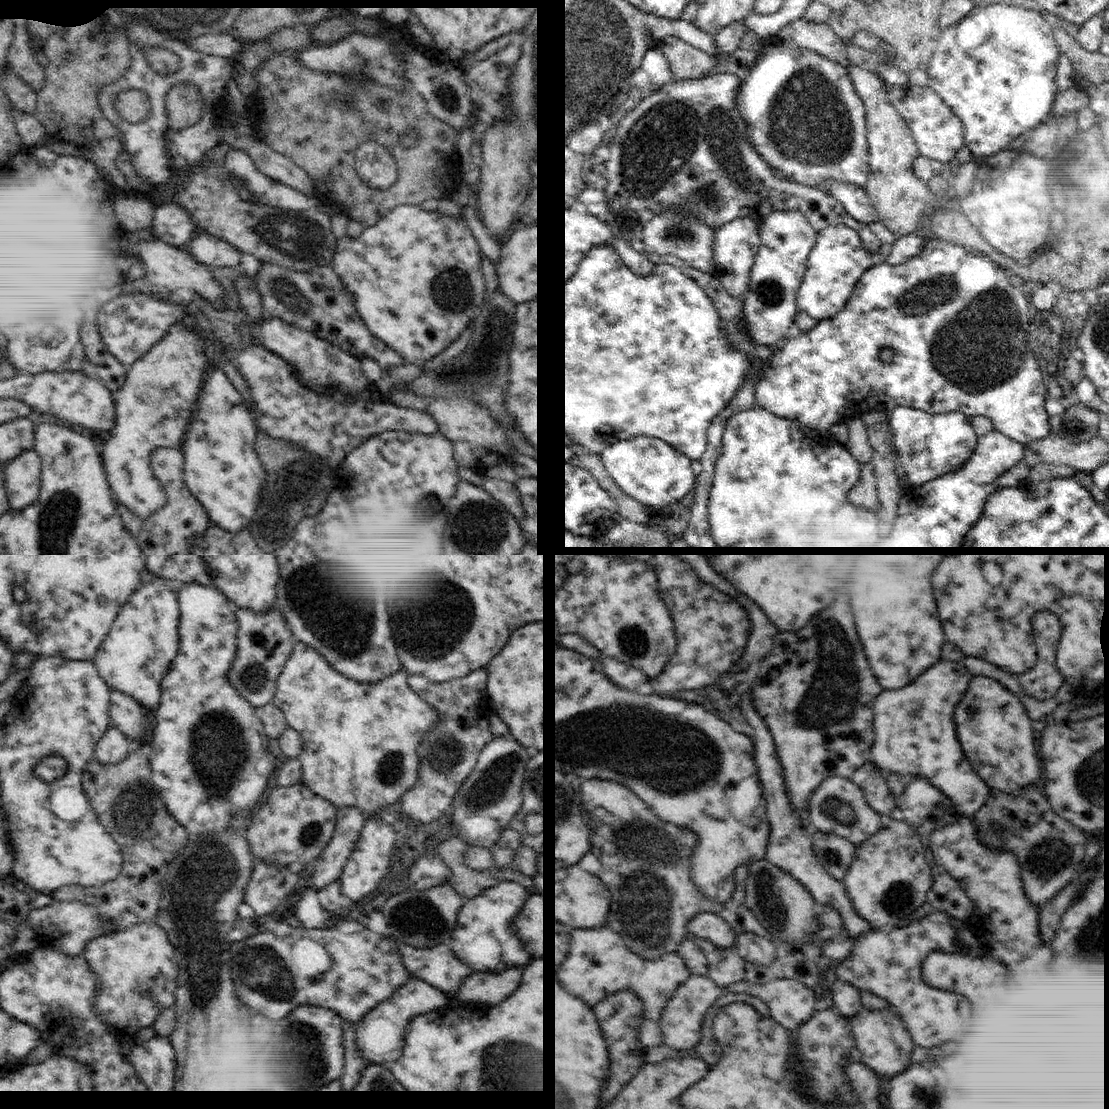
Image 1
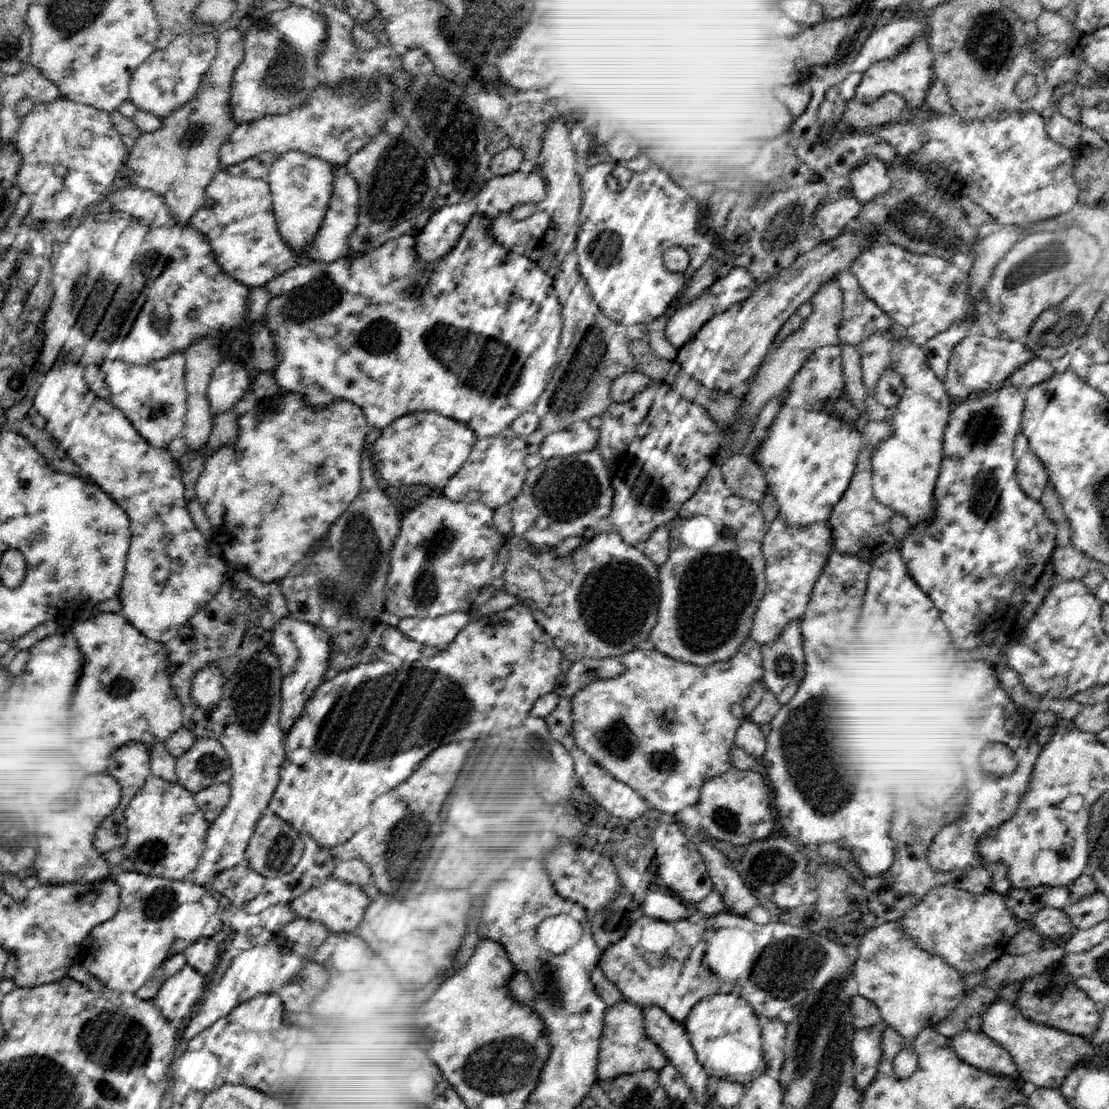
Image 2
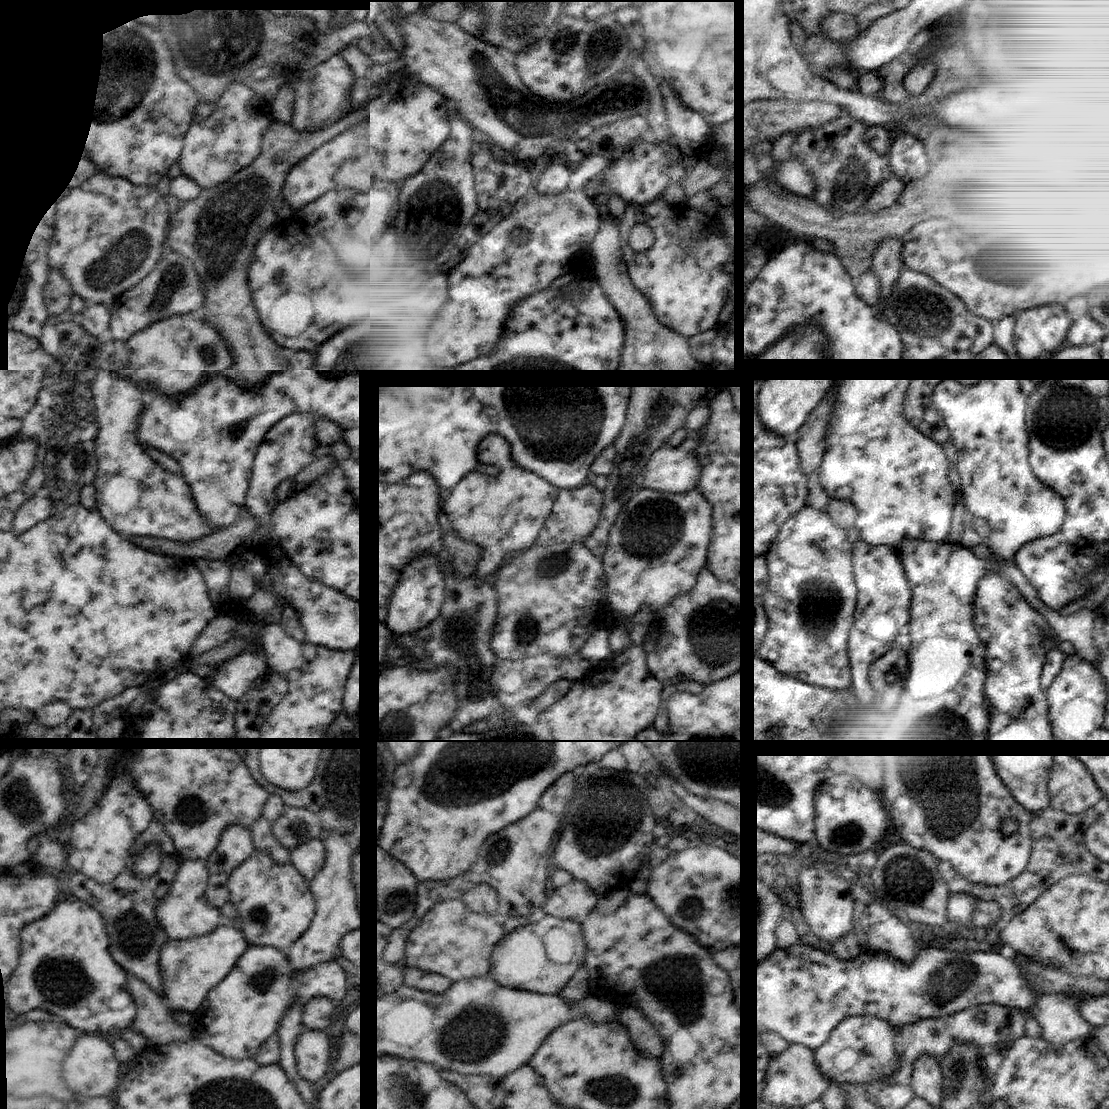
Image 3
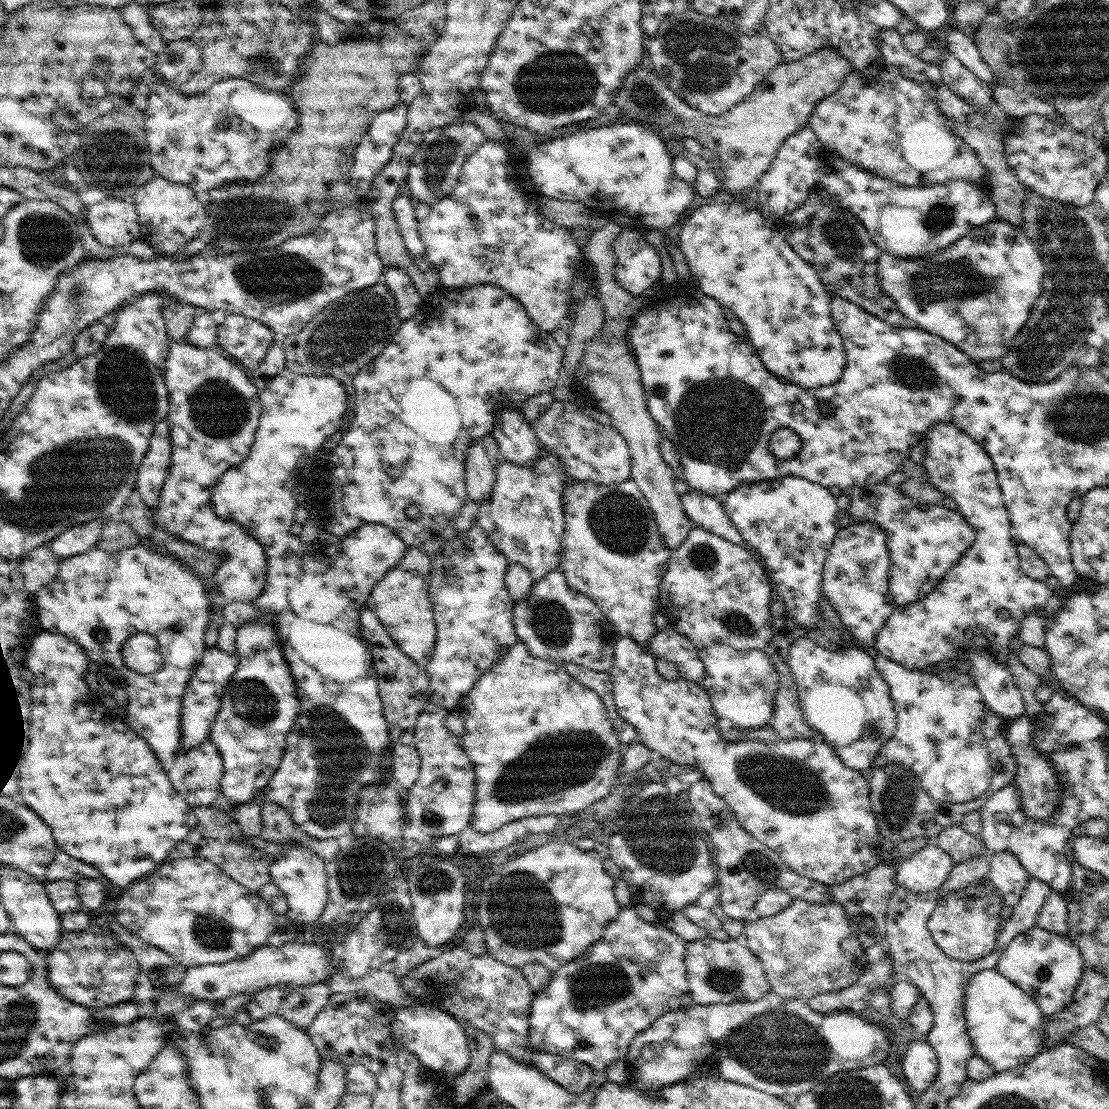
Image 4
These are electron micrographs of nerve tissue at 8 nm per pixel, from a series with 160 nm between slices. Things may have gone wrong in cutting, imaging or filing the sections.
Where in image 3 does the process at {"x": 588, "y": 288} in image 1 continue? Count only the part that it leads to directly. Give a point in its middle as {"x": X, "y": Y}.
{"x": 562, "y": 399}

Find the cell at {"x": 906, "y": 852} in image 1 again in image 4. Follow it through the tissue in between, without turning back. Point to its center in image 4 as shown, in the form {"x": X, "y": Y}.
{"x": 966, "y": 923}

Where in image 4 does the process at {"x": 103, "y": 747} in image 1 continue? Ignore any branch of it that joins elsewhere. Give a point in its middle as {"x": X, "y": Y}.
{"x": 197, "y": 775}

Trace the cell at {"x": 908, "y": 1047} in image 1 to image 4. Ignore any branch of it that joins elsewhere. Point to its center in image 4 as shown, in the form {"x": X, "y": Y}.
{"x": 922, "y": 1066}

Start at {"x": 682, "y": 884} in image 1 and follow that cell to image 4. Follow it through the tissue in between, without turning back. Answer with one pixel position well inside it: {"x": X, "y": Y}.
{"x": 749, "y": 869}

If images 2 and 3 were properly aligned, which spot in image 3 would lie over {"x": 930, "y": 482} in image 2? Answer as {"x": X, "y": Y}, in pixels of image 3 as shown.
{"x": 1019, "y": 476}

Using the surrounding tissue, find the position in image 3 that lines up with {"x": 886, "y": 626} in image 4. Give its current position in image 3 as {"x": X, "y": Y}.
{"x": 386, "y": 624}

